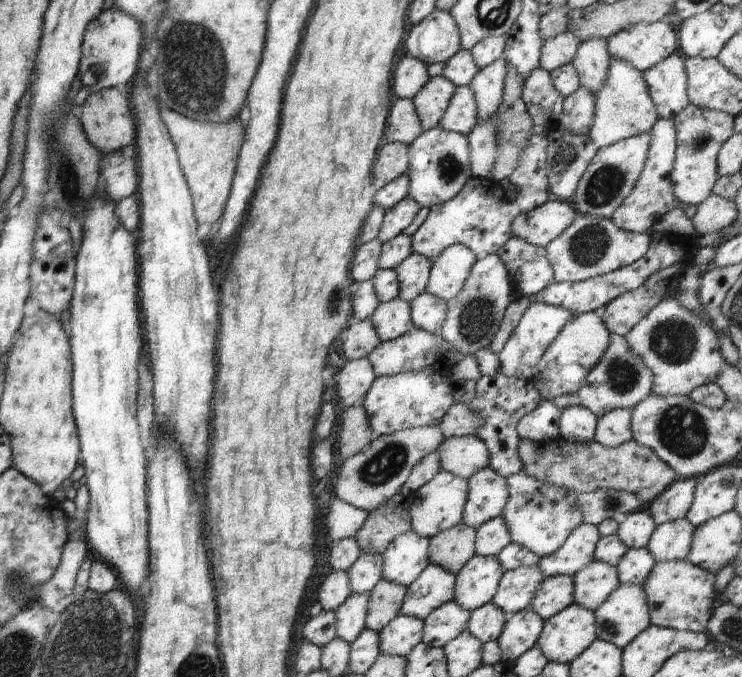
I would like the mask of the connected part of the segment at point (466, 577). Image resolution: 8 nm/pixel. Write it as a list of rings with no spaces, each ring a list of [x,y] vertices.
[[[474,555],[458,574],[455,574],[454,602],[464,610],[471,612],[489,603],[496,594],[500,579],[504,574],[504,569],[500,566],[496,556],[476,556]]]

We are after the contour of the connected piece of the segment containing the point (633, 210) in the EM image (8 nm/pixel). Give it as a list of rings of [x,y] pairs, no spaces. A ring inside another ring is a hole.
[[[658,118],[658,121],[650,130],[650,146],[648,156],[642,172],[639,174],[638,182],[634,190],[626,196],[626,200],[610,216],[610,220],[616,223],[622,230],[632,233],[651,233],[652,224],[673,208],[682,207],[684,204],[674,196],[672,192],[672,180],[670,174],[674,166],[676,156],[676,127],[669,119]]]

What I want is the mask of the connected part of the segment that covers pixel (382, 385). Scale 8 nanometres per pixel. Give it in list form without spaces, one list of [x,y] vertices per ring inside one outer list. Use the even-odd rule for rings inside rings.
[[[436,370],[376,377],[363,402],[374,437],[423,426],[438,427],[448,409],[455,403],[452,396],[455,384],[449,377],[449,373],[438,373]]]

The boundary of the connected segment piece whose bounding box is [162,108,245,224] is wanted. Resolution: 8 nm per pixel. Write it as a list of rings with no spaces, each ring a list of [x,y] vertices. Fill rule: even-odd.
[[[162,108],[162,120],[168,126],[174,146],[178,150],[180,168],[192,193],[197,223],[214,224],[214,222],[218,222],[230,196],[245,129],[240,126],[238,120],[230,120],[224,124],[200,120],[192,122],[192,120],[188,120],[168,108]]]

